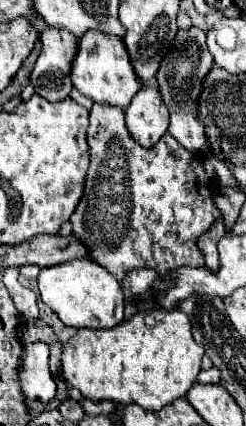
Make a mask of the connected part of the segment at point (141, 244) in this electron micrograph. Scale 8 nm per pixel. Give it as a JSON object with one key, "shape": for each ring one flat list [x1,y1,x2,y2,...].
{"shape":[[106,104,92,106,86,140,90,146,90,166,84,180,84,196,70,216,70,224,72,234,86,246,88,258,104,266,118,282,124,280,122,276,126,276,128,270,132,272,132,268,152,268,154,272,160,272,160,278,164,280,164,276,176,268,204,266,204,252,196,242,222,218,222,212,214,204,214,196,220,188,206,178,202,160,198,158,198,170,202,168,200,180,200,172,194,172,196,156,180,146,172,134,166,132,152,150,146,150,130,136,124,124,124,110]]}

